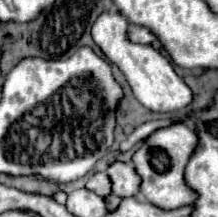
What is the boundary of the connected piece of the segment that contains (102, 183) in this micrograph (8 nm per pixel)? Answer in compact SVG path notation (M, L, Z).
M93 173L85 185L87 189L95 191L95 193L101 193L103 197L111 195L111 185L109 185L109 177L107 173Z

